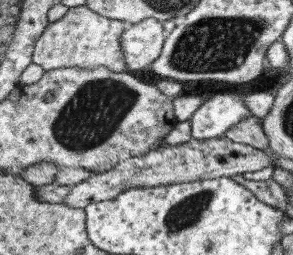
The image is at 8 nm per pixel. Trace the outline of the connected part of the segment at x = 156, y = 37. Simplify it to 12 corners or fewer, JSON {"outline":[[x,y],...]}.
{"outline":[[162,23],[127,24],[119,39],[127,70],[147,71],[161,52]]}

